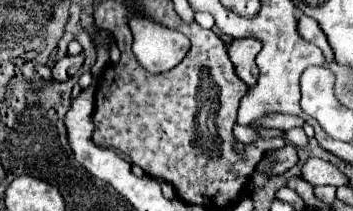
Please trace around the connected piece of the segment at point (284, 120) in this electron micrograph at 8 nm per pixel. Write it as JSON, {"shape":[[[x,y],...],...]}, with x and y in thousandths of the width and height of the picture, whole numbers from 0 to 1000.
{"shape":[[[773,545],[773,555],[756,555],[751,573],[728,573],[717,592],[756,592],[768,611],[796,611],[796,621],[813,621],[824,602],[858,602],[864,573],[847,564],[847,555],[830,555],[830,545]]]}

